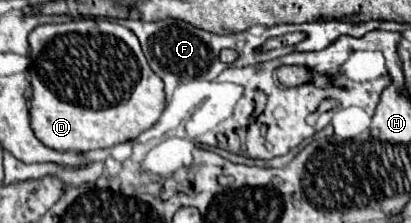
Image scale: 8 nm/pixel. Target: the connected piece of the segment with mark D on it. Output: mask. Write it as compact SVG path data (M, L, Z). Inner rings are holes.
M81 18L63 24L41 24L31 36L31 128L35 136L57 152L87 152L129 142L157 124L165 110L163 80L147 64L139 40L121 24L105 18Z

